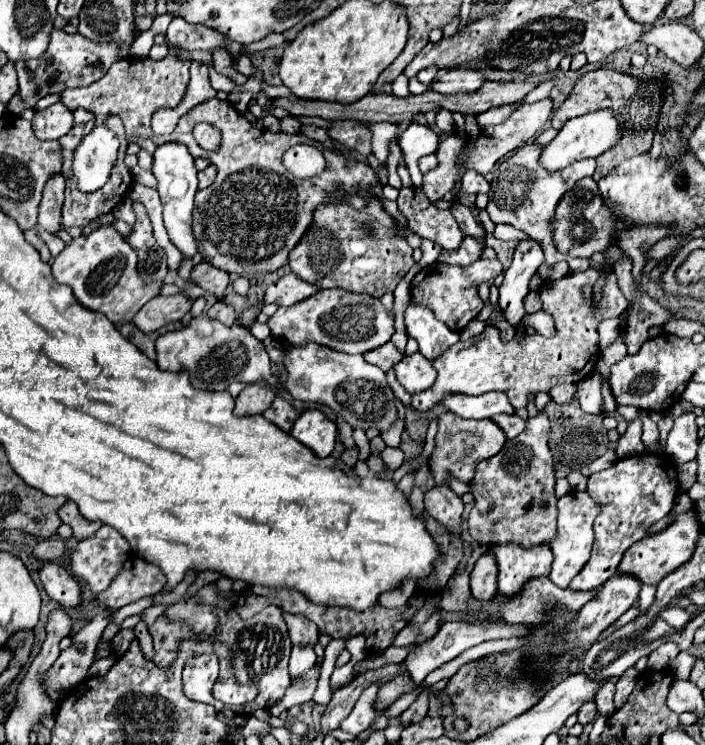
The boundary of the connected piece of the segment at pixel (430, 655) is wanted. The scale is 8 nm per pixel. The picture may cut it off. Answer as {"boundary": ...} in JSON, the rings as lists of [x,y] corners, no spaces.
{"boundary":[[[442,623],[440,629],[438,629],[438,633],[422,647],[422,655],[418,655],[418,651],[414,649],[414,653],[408,657],[408,673],[410,673],[412,681],[414,681],[414,685],[416,685],[416,683],[422,683],[424,677],[426,677],[430,671],[438,669],[438,667],[440,667],[442,663],[446,663],[446,661],[452,661],[454,657],[458,657],[458,655],[460,655],[464,649],[468,649],[468,647],[474,647],[474,645],[478,645],[478,643],[482,643],[482,641],[520,638],[527,633],[528,627],[520,624],[510,625],[501,623],[476,625],[469,623]]]}

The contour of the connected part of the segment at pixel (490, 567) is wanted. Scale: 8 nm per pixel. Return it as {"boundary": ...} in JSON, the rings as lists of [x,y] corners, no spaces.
{"boundary":[[[486,551],[470,573],[470,591],[478,599],[492,599],[498,591],[498,565],[492,551]]]}

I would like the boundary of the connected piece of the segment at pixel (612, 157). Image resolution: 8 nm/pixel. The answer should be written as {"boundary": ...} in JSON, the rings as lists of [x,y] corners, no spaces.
{"boundary":[[[598,69],[598,71],[586,73],[578,79],[578,83],[574,85],[574,91],[568,95],[568,99],[554,111],[552,127],[560,129],[568,119],[590,113],[590,111],[598,111],[604,107],[610,107],[616,111],[616,115],[620,115],[620,123],[624,127],[624,139],[620,139],[620,143],[612,151],[608,151],[596,159],[594,179],[600,181],[604,175],[614,171],[614,167],[618,167],[620,161],[624,161],[632,155],[650,151],[650,147],[652,147],[650,129],[656,127],[660,105],[662,105],[662,93],[660,93],[660,85],[656,81],[638,81],[630,75],[624,75],[624,73],[618,73],[612,69]]]}

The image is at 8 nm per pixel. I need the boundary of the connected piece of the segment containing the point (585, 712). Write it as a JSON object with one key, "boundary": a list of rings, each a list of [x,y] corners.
{"boundary":[[[588,701],[584,703],[580,709],[578,709],[578,723],[586,725],[586,723],[592,723],[596,717],[596,703],[594,701]]]}

